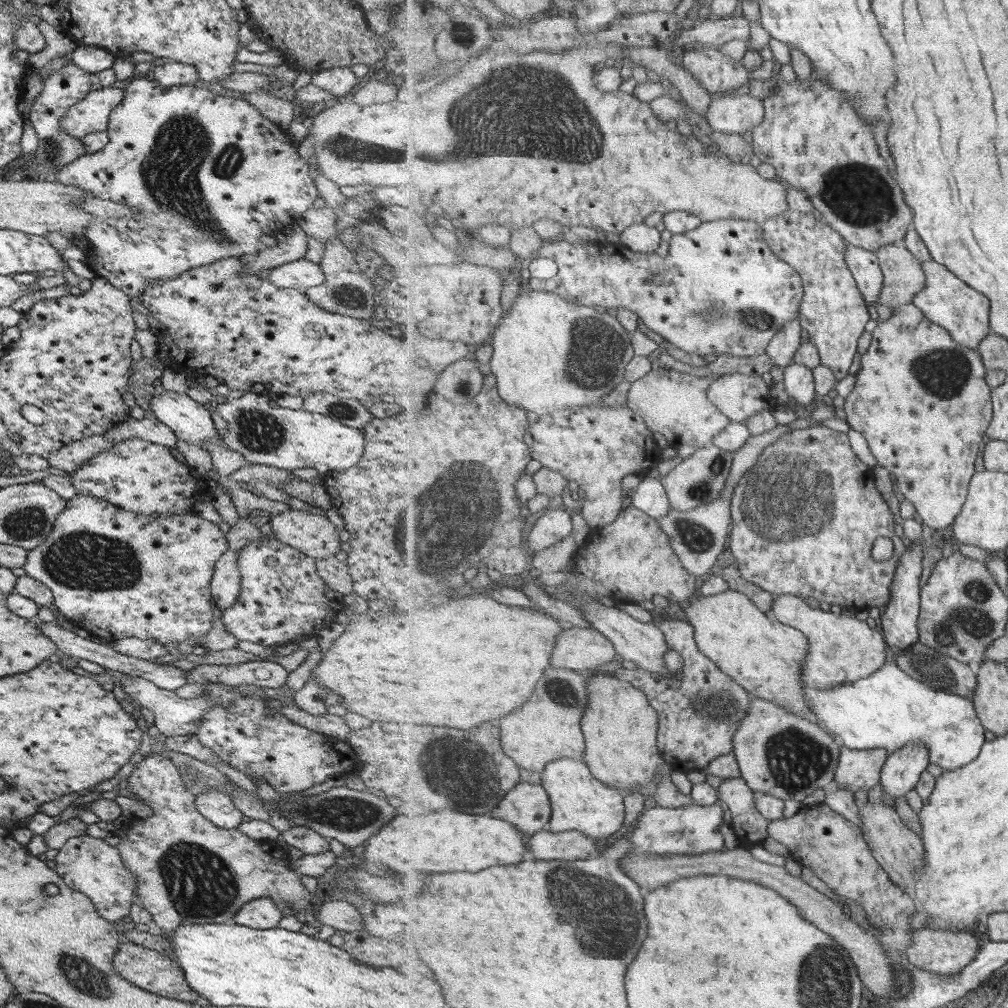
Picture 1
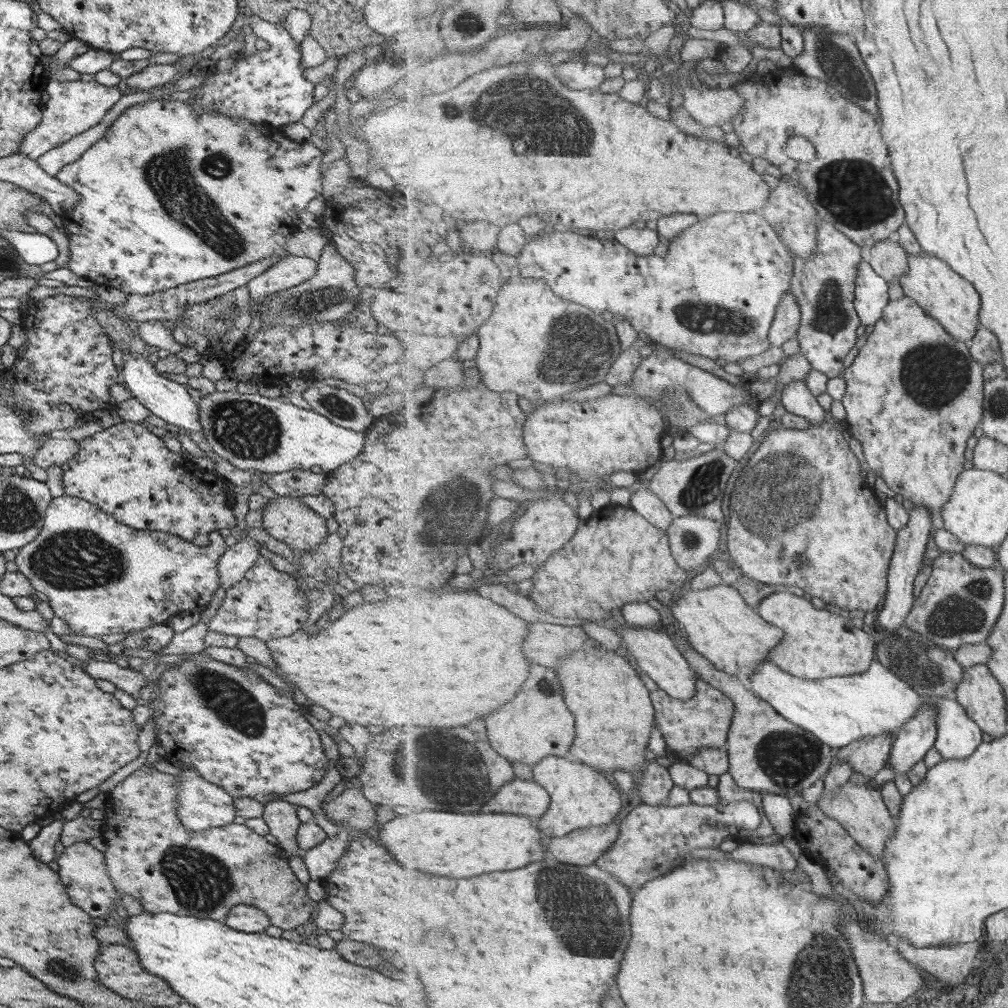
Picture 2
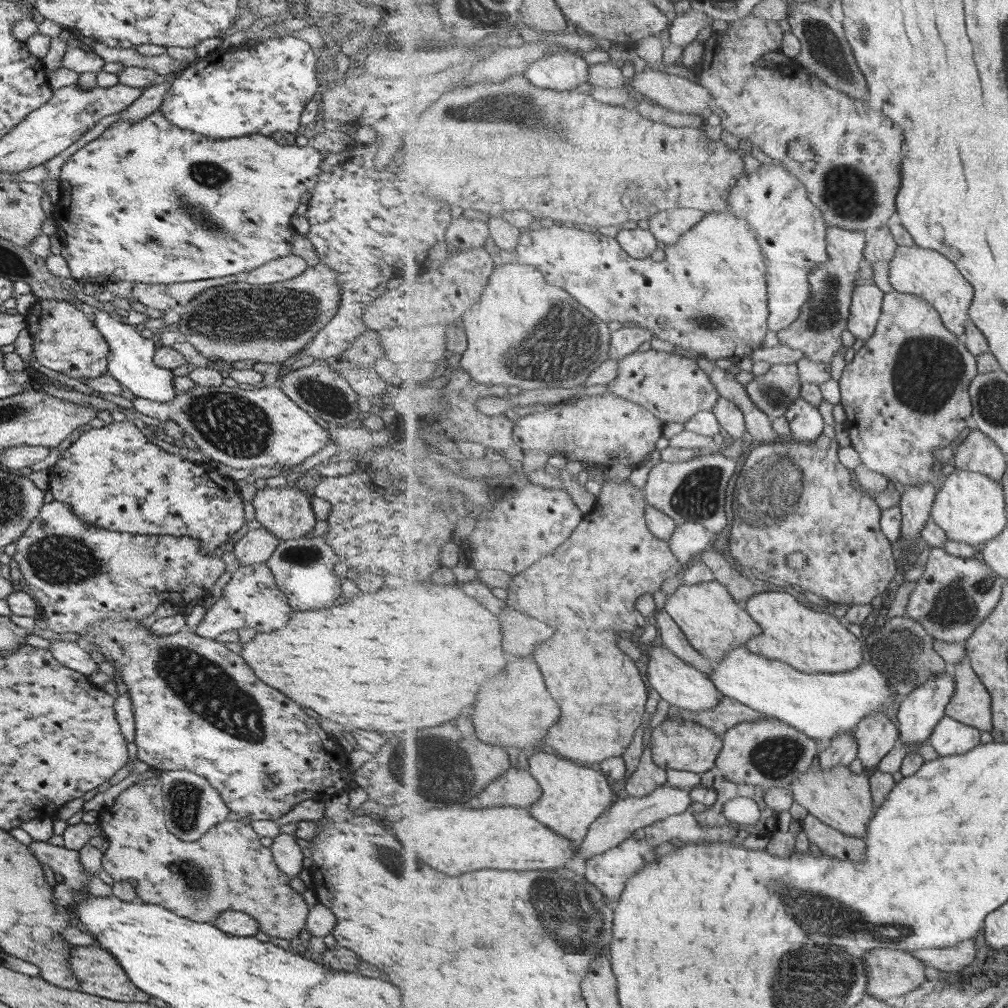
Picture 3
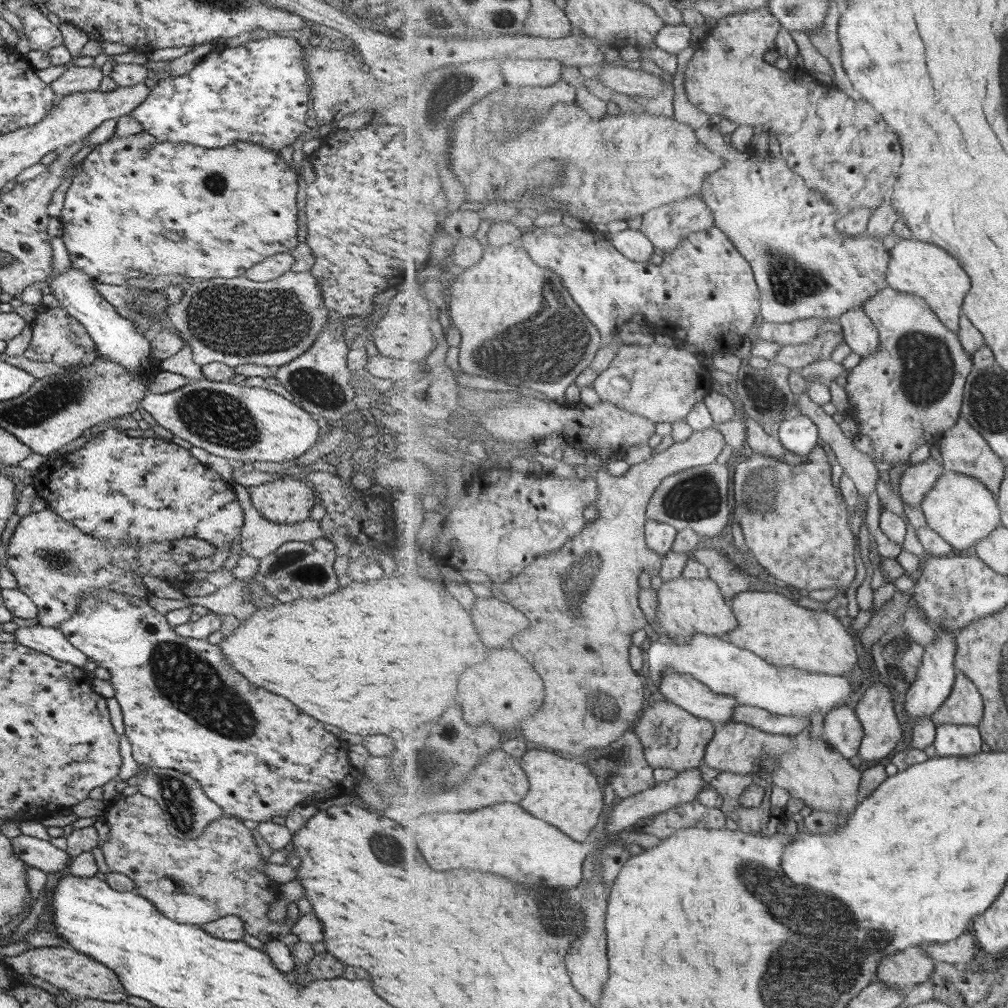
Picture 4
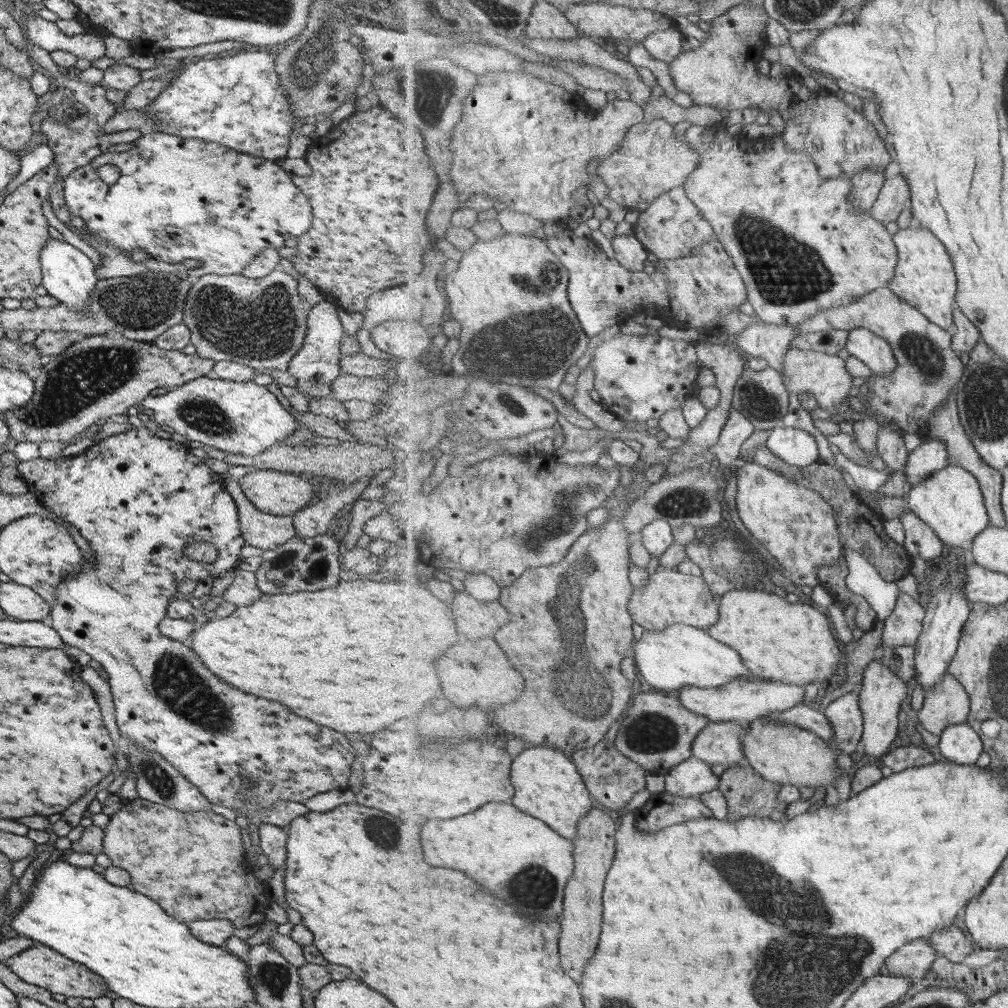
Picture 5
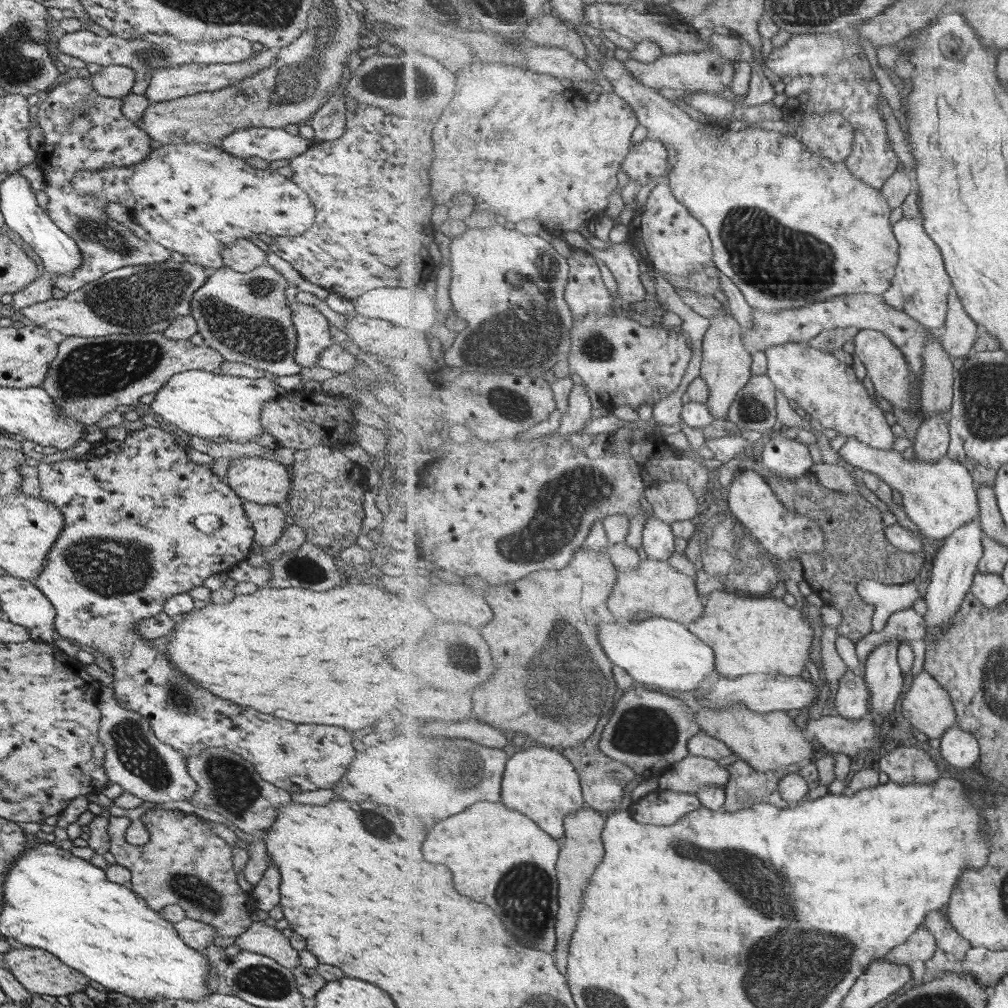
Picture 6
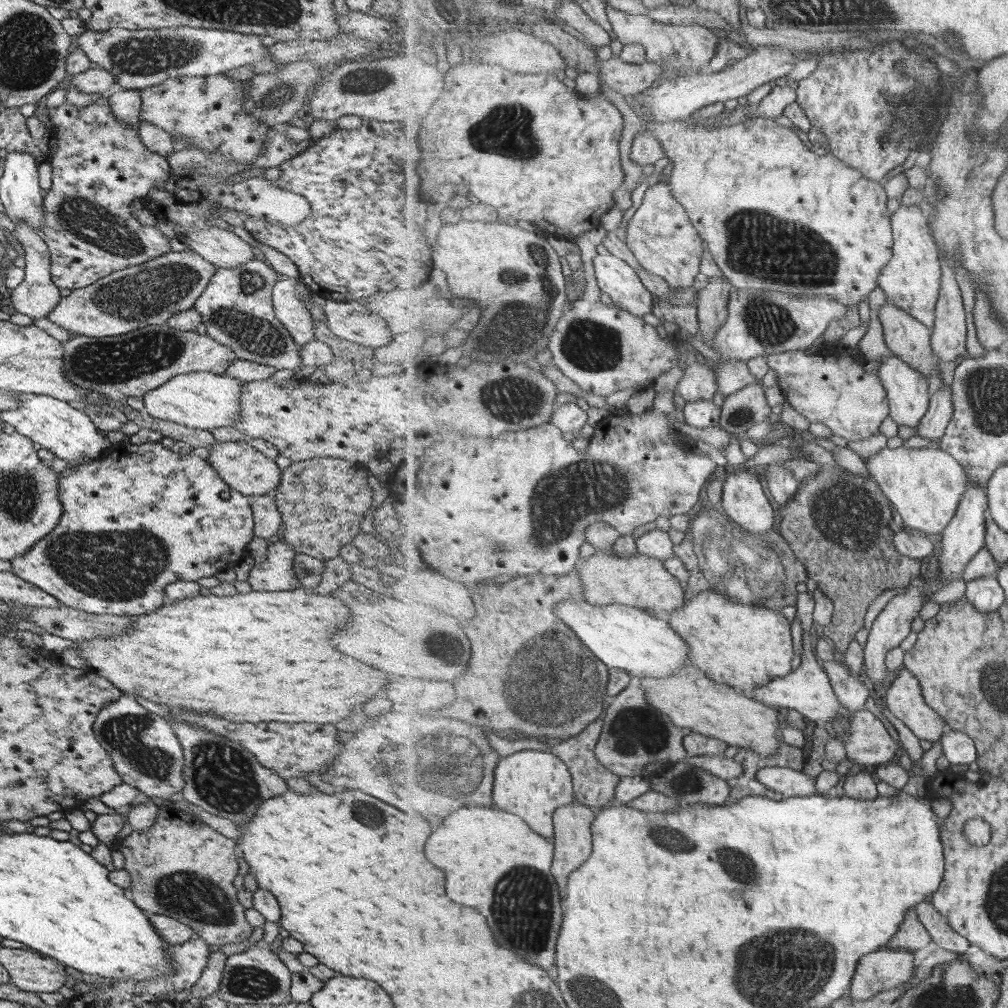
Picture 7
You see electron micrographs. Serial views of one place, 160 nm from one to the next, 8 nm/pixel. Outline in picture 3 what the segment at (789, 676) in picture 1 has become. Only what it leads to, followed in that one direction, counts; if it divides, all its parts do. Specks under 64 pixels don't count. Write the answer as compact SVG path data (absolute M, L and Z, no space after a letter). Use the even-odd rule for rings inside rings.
M716 580L679 586L666 598L664 610L683 629L691 644L712 662L721 662L732 650L747 646L754 636L762 634L762 626L733 600L727 586Z

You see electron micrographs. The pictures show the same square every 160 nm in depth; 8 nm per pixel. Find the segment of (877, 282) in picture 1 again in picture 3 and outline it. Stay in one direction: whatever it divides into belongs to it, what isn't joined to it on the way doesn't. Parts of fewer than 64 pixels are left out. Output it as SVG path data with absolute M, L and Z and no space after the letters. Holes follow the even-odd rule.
M858 280L848 322L848 330L855 338L867 342L876 333L885 295L875 280Z

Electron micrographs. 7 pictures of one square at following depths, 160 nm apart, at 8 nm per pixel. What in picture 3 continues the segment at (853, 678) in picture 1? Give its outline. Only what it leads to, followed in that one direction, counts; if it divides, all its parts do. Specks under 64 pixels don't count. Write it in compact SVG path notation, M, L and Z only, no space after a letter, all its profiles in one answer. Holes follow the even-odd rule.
M784 590L758 593L747 601L746 609L762 626L762 634L747 644L755 654L789 663L807 674L849 672L865 662L864 637L855 636L842 618L803 606L793 594Z

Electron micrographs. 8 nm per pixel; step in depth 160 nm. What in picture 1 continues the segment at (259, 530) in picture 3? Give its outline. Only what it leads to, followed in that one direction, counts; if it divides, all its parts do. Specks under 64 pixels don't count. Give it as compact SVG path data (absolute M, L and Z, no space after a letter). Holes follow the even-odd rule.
M227 550L215 561L209 590L213 605L219 611L231 607L240 589L240 576L236 564L238 550Z

